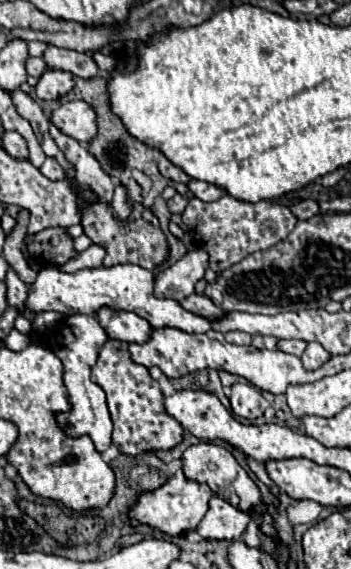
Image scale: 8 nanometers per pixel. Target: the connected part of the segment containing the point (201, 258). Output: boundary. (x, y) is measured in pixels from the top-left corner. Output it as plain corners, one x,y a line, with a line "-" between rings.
202,249
188,251
180,261
172,263
164,271
156,275
156,297
168,297
182,301
194,293
194,287
200,279
204,279
204,271
208,269
208,253

